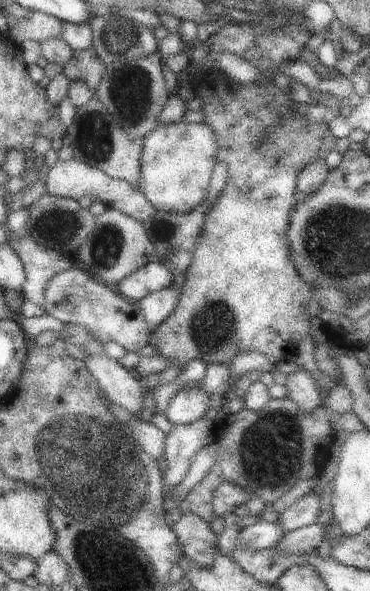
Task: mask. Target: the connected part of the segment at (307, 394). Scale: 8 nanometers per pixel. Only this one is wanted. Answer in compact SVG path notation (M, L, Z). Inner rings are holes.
M301 369L279 378L287 389L287 395L299 405L301 411L311 413L322 406L321 393L314 383L314 376L309 371Z

